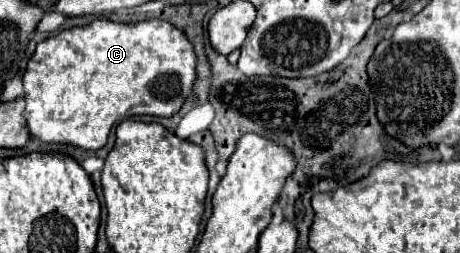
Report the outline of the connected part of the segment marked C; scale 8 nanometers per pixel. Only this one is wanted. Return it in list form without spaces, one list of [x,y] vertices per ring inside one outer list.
[[[155,18],[155,20],[135,22],[135,24],[121,24],[121,22],[111,22],[111,20],[95,20],[89,26],[63,30],[61,34],[57,34],[53,38],[47,38],[47,40],[37,44],[37,50],[35,50],[33,58],[29,60],[29,64],[27,64],[27,72],[23,74],[23,88],[25,88],[25,102],[27,102],[27,108],[25,108],[27,128],[41,142],[59,142],[59,144],[73,144],[73,146],[79,146],[83,150],[99,150],[99,148],[103,148],[107,144],[109,130],[121,118],[141,116],[141,114],[151,114],[151,116],[163,116],[165,118],[165,116],[177,114],[181,110],[183,102],[187,100],[187,96],[191,94],[195,78],[197,78],[197,56],[195,56],[193,44],[185,36],[185,32],[181,32],[179,28],[169,24],[167,20]]]

